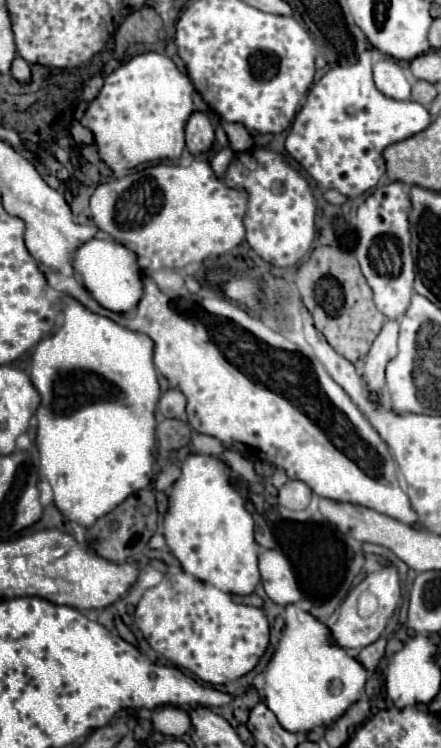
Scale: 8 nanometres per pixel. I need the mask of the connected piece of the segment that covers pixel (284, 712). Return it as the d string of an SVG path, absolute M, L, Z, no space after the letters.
M296 604L286 606L286 628L278 642L278 650L266 670L264 702L276 714L278 722L292 732L326 728L334 718L356 702L364 690L368 672L328 638L328 628L304 612Z

